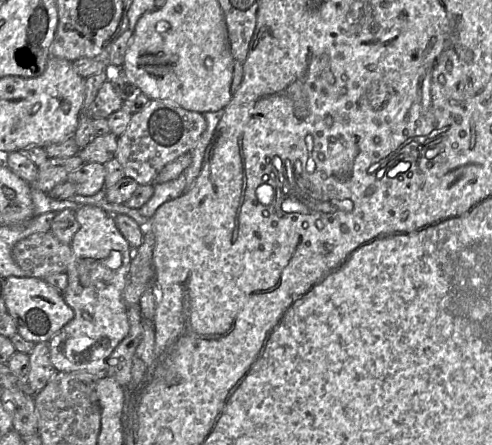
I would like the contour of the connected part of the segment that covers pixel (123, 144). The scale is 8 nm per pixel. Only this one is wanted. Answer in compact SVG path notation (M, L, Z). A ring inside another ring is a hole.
M150 100L140 112L131 115L125 131L117 137L115 157L124 174L139 185L153 184L161 170L185 153L191 153L207 122L202 113L186 110L172 101Z

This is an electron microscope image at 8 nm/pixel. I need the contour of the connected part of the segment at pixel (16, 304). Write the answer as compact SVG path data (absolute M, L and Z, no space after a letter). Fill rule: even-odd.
M7 277L5 278L5 305L14 319L17 332L33 343L49 342L50 339L73 317L74 311L64 301L62 292L56 290L43 278Z

